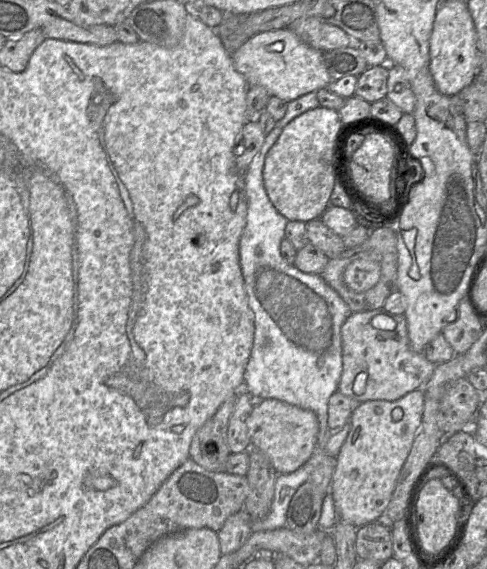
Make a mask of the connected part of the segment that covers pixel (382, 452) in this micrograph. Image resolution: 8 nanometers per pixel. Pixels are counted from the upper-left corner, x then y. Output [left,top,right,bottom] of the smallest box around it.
[330,389,424,528]

